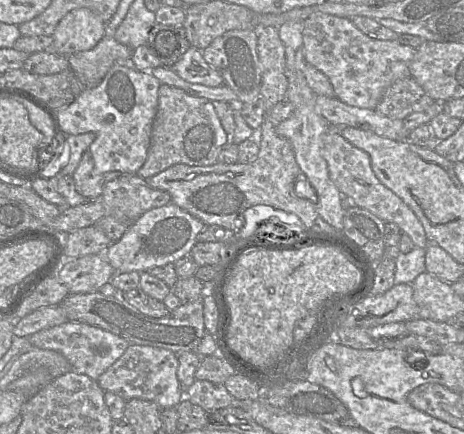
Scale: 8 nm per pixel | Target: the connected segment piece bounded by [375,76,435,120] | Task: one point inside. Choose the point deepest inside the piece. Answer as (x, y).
(405, 96)

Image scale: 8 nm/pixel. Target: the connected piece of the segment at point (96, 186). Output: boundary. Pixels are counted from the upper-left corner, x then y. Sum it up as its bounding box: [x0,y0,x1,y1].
[72,151,121,200]

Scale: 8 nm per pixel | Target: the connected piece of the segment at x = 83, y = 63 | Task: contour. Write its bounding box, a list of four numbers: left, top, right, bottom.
[68,35,132,90]

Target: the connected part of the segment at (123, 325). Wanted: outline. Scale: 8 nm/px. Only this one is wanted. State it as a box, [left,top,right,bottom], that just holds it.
[60,292,206,354]

